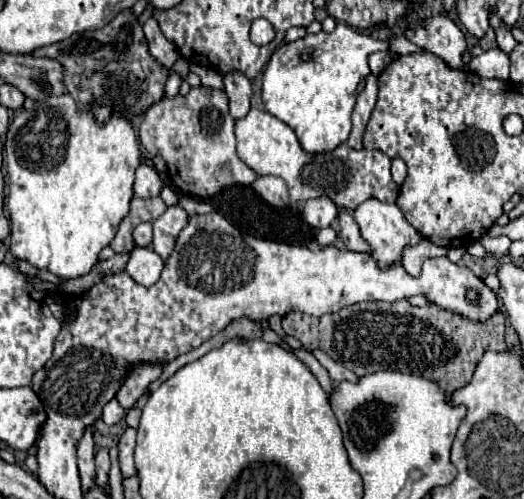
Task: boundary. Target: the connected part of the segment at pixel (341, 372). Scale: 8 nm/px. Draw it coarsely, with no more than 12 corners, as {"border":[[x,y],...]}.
{"border":[[313,351],[317,361],[329,371],[331,381],[359,381],[359,377],[333,361],[323,351]]}

